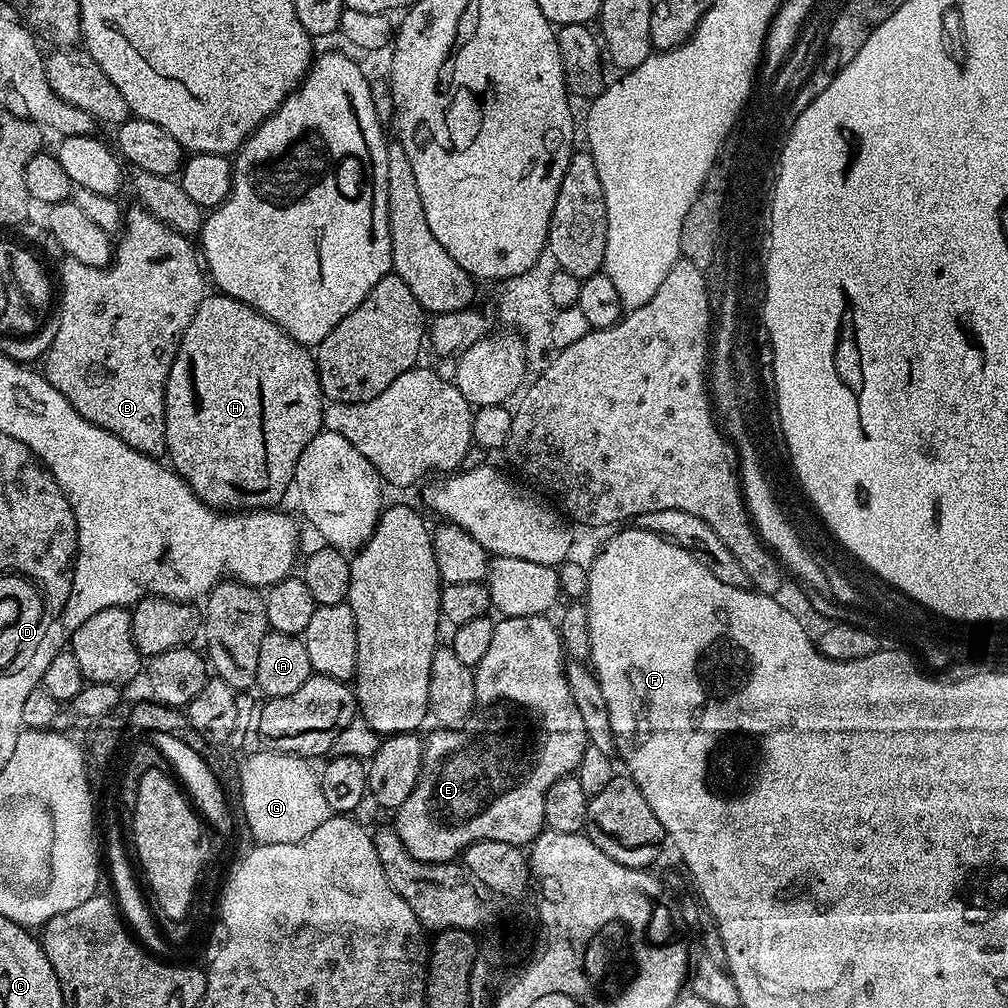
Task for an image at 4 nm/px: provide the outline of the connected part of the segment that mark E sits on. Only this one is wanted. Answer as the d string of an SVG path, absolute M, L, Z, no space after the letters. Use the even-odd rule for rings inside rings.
M547 615L542 616L505 616L503 618L496 620L496 629L494 630L494 639L490 641L490 646L486 650L485 656L482 658L482 662L478 662L474 669L476 674L476 708L478 711L475 713L474 718L469 719L467 723L458 728L447 728L447 727L437 727L435 730L437 732L432 732L429 736L426 736L424 740L424 753L422 754L422 766L420 767L420 777L418 782L414 786L414 790L410 794L410 798L406 798L406 802L402 802L402 806L395 809L394 816L396 816L396 821L394 821L394 827L398 838L402 842L402 846L406 846L406 850L414 858L418 858L422 862L427 864L446 864L455 861L457 857L466 851L474 842L482 842L483 840L493 840L494 842L510 842L511 844L517 846L528 846L531 845L532 841L540 835L541 832L545 831L546 825L544 823L544 799L546 798L546 790L550 790L550 786L554 786L554 782L558 778L563 776L570 776L575 773L576 767L582 762L582 754L585 748L588 747L589 742L586 738L586 726L582 726L582 714L578 714L578 706L574 706L574 697L570 695L570 686L566 682L566 674L564 673L566 667L566 653L564 651L564 641L560 638L560 629L555 623L552 624L548 621L549 617Z

